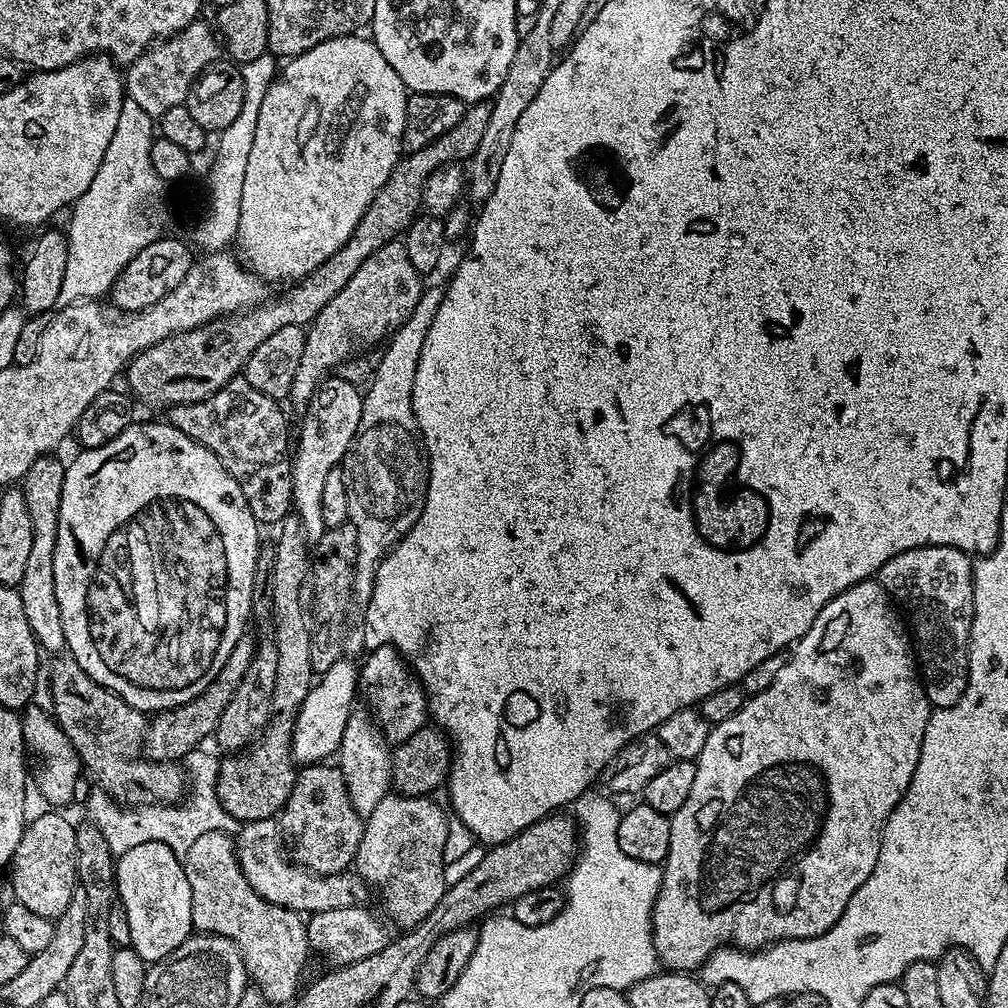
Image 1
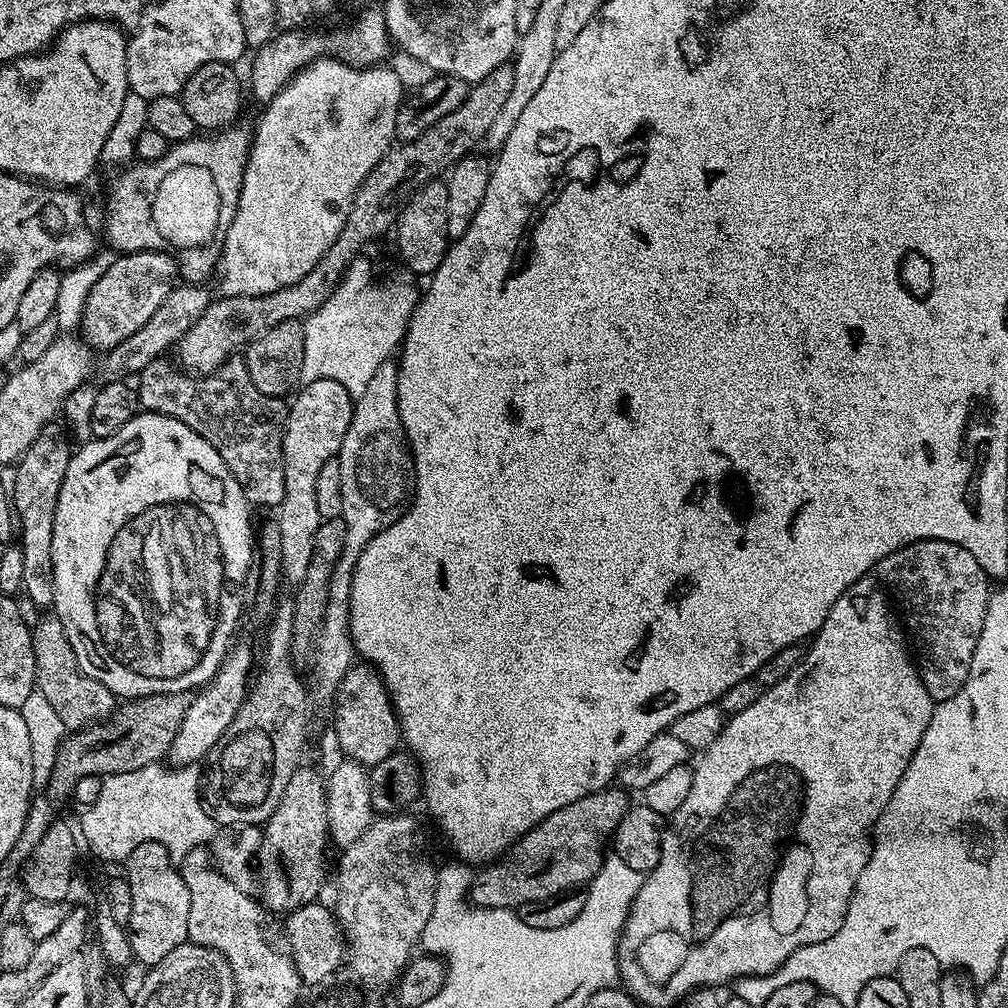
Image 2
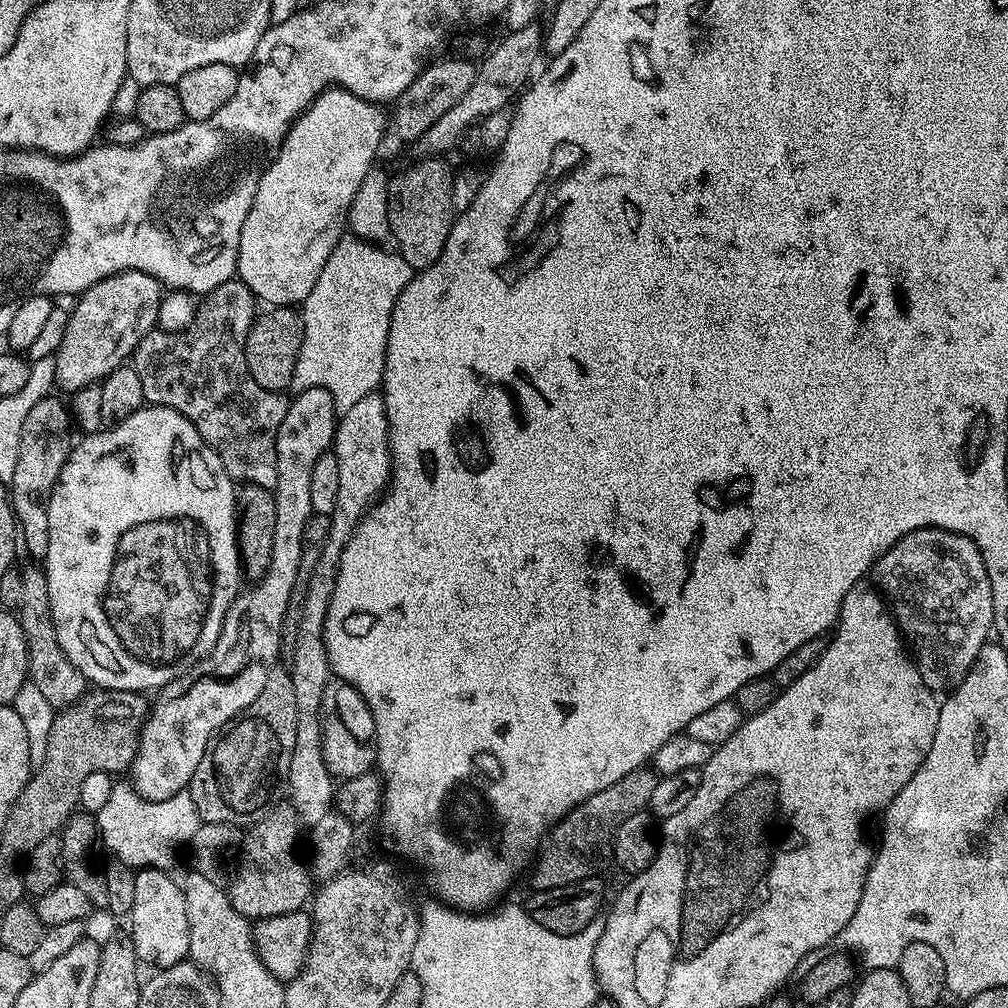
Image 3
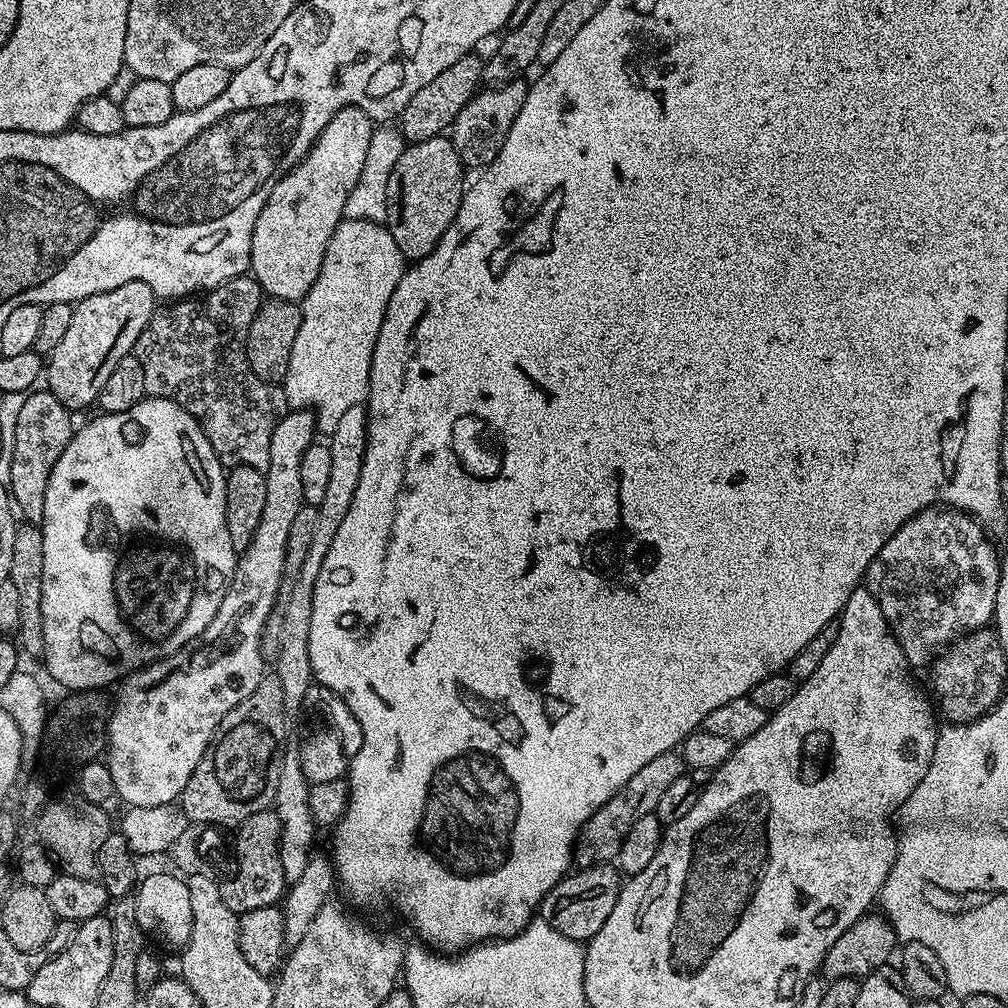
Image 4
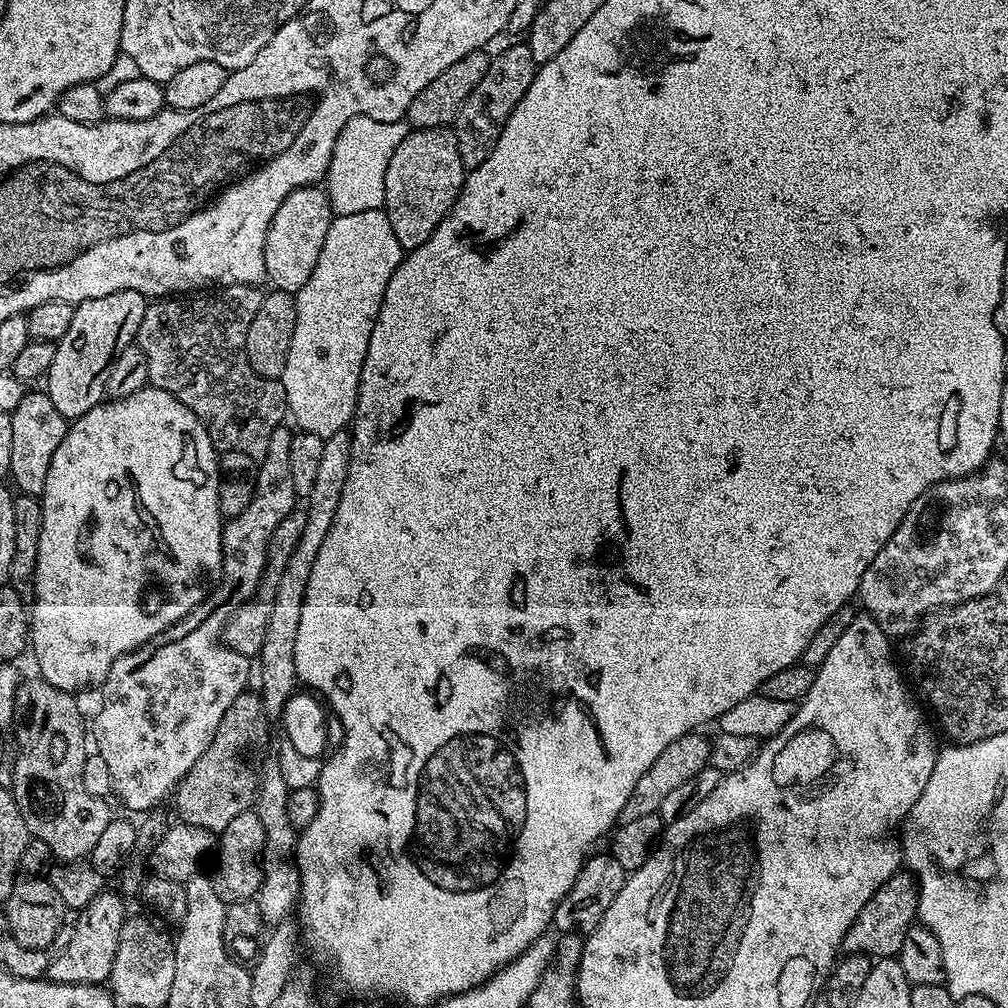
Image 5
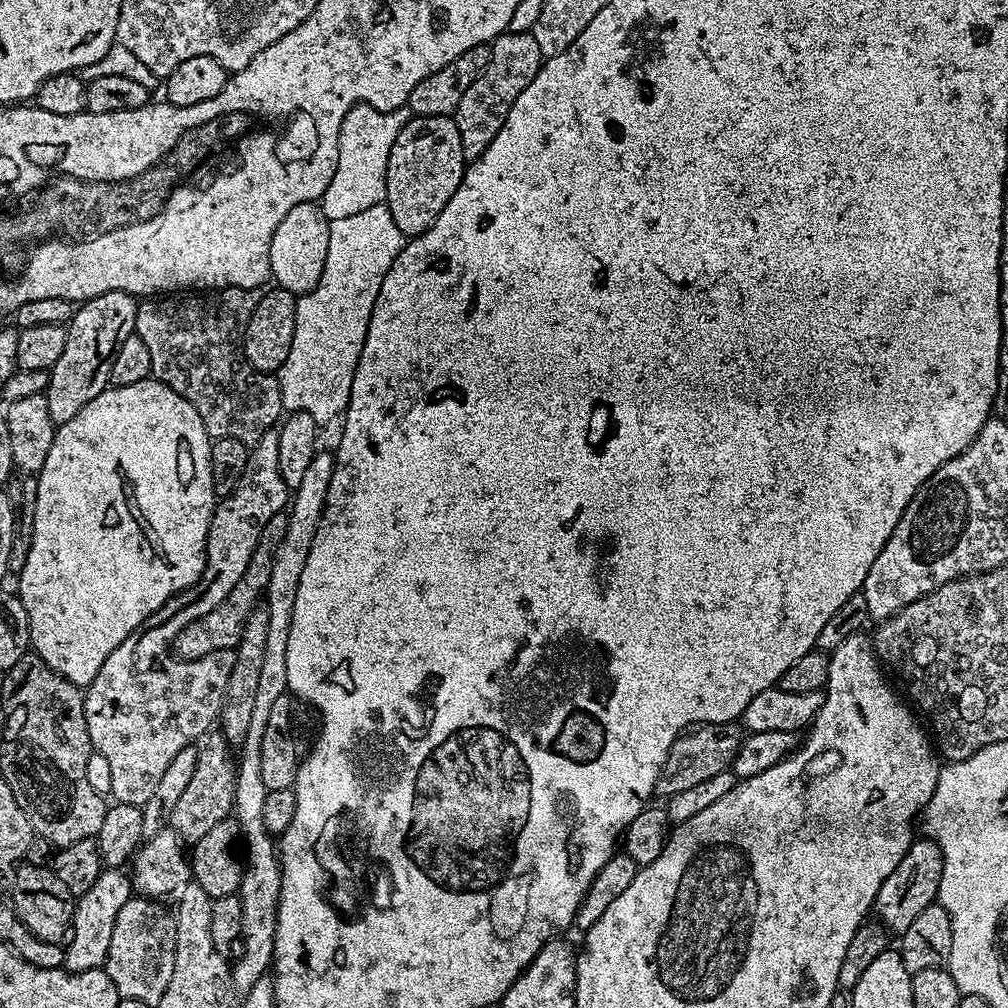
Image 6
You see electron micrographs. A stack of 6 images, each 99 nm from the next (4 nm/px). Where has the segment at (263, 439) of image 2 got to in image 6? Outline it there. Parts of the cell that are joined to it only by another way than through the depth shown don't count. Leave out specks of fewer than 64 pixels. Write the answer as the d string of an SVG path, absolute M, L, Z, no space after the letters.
M222 288L219 290L208 290L203 294L164 294L159 298L141 299L136 305L135 335L140 336L142 342L146 342L146 350L150 350L152 376L166 386L170 386L170 390L182 394L182 398L186 398L186 402L190 402L190 406L194 406L194 410L198 410L198 414L202 418L202 422L206 426L206 430L212 440L238 438L238 442L251 446L256 443L258 438L262 438L264 432L271 432L277 427L278 421L284 412L279 379L273 373L260 372L248 361L244 353L244 331L250 322L250 314L254 314L254 310L258 306L261 295L260 288Z

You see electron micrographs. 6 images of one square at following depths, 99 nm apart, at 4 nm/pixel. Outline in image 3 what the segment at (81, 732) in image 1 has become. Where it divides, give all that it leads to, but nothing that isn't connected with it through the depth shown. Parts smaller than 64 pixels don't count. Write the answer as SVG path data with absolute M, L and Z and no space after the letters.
M43 567L24 568L22 578L22 602L18 609L22 634L26 634L26 650L28 651L28 678L38 691L46 697L52 707L59 710L76 703L86 692L84 676L66 658L62 646L58 646L58 634L54 630L54 618L50 614L50 594L48 583L44 577Z

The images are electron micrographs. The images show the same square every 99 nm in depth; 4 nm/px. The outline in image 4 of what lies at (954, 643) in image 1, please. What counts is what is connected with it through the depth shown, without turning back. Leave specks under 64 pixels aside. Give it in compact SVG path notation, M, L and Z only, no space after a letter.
M933 506L922 510L917 516L906 521L894 534L894 538L890 538L890 542L886 542L886 546L882 546L882 550L878 550L878 554L870 562L868 572L864 575L863 583L866 585L868 593L878 602L878 606L882 606L882 614L886 618L888 625L891 626L892 632L896 636L896 641L902 646L904 656L908 659L908 663L913 669L919 670L923 664L924 667L931 665L937 653L949 647L953 640L963 636L965 632L975 632L976 629L985 627L995 617L998 578L1000 577L1002 560L1001 557L996 557L996 552L992 549L991 542L993 543L989 533L985 531L980 521L973 520L967 512L947 506Z

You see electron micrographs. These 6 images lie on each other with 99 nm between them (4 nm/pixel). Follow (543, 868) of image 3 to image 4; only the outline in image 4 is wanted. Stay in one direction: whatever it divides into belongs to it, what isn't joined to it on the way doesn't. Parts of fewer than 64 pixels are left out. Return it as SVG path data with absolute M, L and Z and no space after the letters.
M673 750L658 754L658 758L646 762L630 782L626 782L619 790L600 807L600 809L580 827L580 835L574 845L574 864L577 869L593 868L595 864L606 864L615 861L620 853L620 843L626 838L630 826L638 822L638 818L653 815L658 806L658 798L674 782L674 778L683 776L686 765L679 753Z

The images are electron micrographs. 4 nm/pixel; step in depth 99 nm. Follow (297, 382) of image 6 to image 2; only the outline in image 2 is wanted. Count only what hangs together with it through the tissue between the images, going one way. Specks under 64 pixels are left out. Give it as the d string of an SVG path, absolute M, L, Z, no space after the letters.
M357 258L348 265L334 294L330 294L330 298L326 298L326 302L322 302L322 306L318 306L318 310L314 310L303 321L304 353L301 381L309 384L318 382L322 378L330 378L346 386L346 390L354 398L360 396L362 390L366 390L371 376L378 371L378 366L389 363L393 354L403 345L404 335L418 299L418 288L416 292L415 286L408 280L392 280L389 284L376 280L375 274L372 273L371 262L364 259Z

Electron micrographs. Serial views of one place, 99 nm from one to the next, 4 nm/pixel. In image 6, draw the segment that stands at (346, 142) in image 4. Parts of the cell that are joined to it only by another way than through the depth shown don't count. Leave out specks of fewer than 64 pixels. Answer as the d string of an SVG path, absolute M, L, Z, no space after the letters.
M313 202L294 206L282 222L278 222L278 230L274 230L274 238L270 238L271 279L279 287L293 294L312 292L318 286L318 278L322 278L322 266L326 266L326 250L330 246L330 226L326 214L319 203Z

